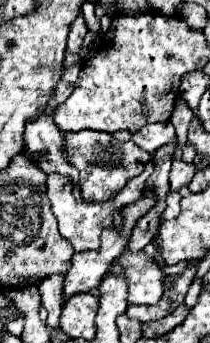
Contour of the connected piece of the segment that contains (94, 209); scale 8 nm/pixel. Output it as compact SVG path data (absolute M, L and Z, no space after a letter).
M154 154L150 158L150 162L146 164L142 176L136 176L134 180L130 180L122 192L116 194L116 198L108 200L108 202L102 202L102 204L84 204L84 202L78 202L72 194L72 180L68 176L60 176L60 174L48 174L46 178L46 194L48 194L48 200L50 200L50 206L52 206L52 212L56 214L58 218L58 230L60 234L72 242L74 250L76 252L86 252L86 250L98 250L98 244L100 244L100 232L102 228L112 228L114 222L112 222L112 208L122 208L124 204L130 204L132 198L138 198L140 196L140 188L144 188L148 176L154 172Z

